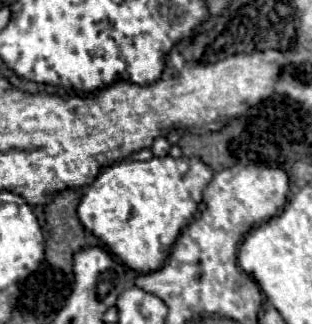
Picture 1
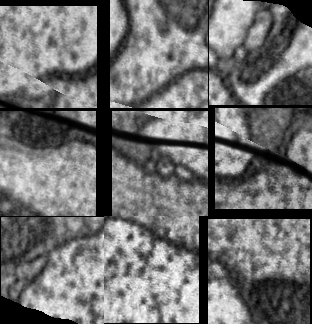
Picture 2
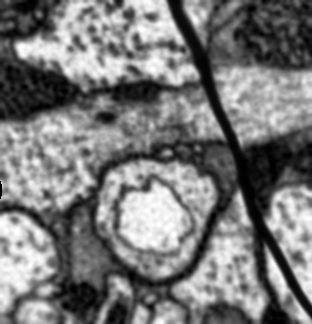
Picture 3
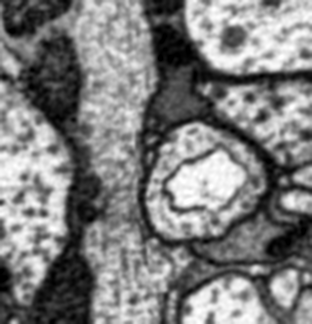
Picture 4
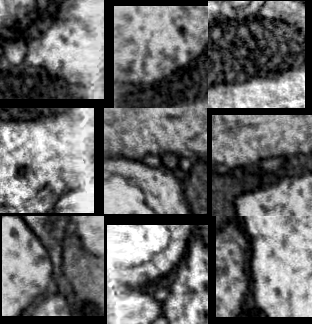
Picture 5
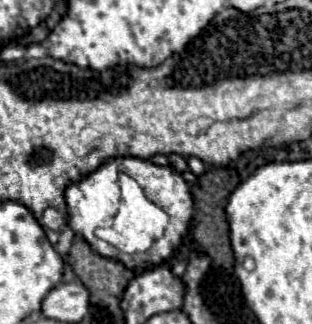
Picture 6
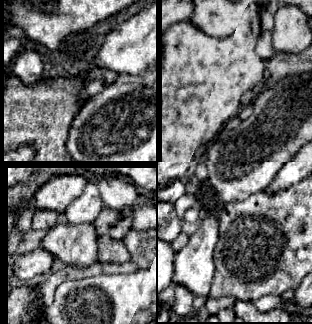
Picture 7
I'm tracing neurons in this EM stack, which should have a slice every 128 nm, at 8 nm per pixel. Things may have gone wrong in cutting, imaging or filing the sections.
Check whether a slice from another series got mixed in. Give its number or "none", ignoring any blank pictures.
7

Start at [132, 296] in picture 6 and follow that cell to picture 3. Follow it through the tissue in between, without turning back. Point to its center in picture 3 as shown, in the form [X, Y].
[141, 317]

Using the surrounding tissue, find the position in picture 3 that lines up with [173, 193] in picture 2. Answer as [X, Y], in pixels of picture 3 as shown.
[163, 131]

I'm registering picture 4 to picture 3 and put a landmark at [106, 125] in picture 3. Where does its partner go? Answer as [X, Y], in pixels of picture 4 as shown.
[112, 240]

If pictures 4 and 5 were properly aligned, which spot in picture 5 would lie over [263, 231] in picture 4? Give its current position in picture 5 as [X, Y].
[97, 288]

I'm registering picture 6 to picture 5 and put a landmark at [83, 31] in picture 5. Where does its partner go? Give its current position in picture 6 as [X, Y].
[85, 22]

